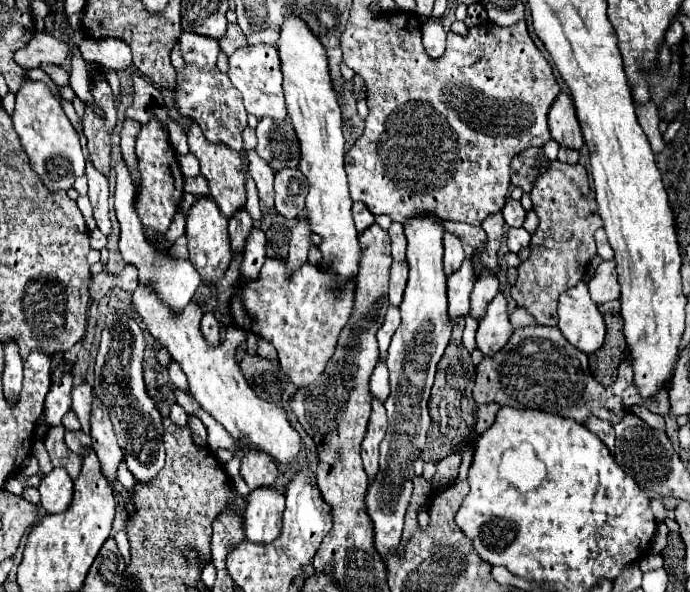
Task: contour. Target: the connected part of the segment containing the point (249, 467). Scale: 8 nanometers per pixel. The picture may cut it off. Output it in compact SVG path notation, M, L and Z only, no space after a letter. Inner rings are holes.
M246 451L240 467L240 475L248 483L250 491L260 487L274 487L278 479L278 467L270 455L258 451Z

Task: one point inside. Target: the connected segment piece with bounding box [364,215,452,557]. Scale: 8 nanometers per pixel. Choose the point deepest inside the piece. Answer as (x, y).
(419, 342)

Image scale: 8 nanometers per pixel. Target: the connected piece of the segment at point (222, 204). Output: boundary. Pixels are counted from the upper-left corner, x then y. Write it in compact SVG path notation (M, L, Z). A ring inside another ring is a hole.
M194 121L190 125L190 129L188 129L188 145L190 145L190 153L196 155L196 159L200 161L202 175L210 183L210 197L214 199L214 203L220 207L220 211L226 217L234 215L234 211L238 211L244 205L244 201L246 201L244 173L242 173L242 161L240 161L238 153L228 149L226 145L216 145L216 143L208 141L204 137L204 133L200 133L200 127Z

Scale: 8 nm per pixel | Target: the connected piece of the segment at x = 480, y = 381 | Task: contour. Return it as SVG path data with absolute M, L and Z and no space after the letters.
M530 325L516 329L500 353L482 359L476 369L474 401L478 405L496 401L516 409L538 409L552 415L570 417L582 425L594 415L616 425L616 421L622 421L622 417L630 413L630 409L622 405L622 393L632 383L634 371L630 357L620 363L620 375L616 383L612 387L604 387L592 379L588 355L568 345L558 327Z

